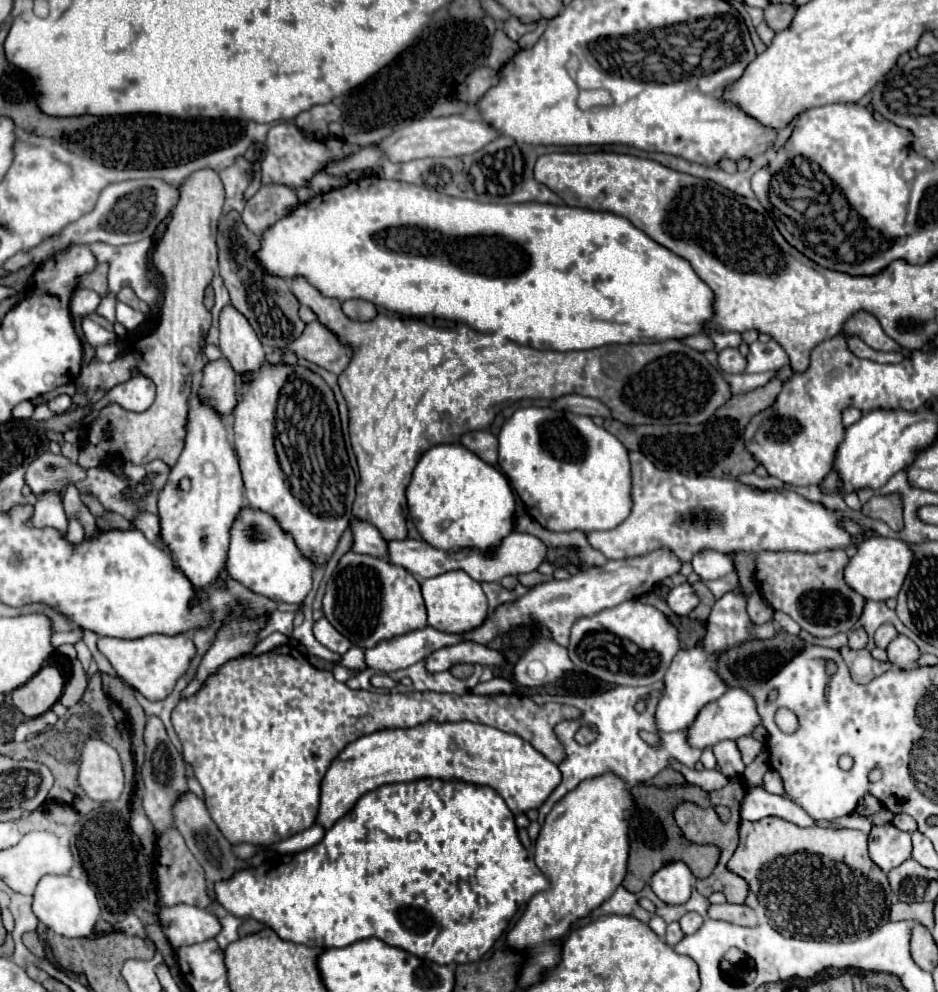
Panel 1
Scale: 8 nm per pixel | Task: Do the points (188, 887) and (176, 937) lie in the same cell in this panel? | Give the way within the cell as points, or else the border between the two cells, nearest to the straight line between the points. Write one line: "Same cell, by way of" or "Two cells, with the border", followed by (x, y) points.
Two cells, with the border (161, 905), (175, 906), (176, 904), (189, 904), (192, 906), (198, 906), (198, 908), (211, 910), (215, 915), (217, 915), (217, 917), (219, 917)

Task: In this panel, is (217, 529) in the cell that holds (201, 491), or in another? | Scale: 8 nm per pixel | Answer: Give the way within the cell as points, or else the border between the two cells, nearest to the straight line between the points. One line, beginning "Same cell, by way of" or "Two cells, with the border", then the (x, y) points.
Same cell, by way of (208, 509)

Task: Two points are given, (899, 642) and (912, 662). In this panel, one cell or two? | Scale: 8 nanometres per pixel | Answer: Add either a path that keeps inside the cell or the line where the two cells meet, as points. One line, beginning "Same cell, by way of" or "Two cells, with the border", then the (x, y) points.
Same cell, by way of (899, 653)

